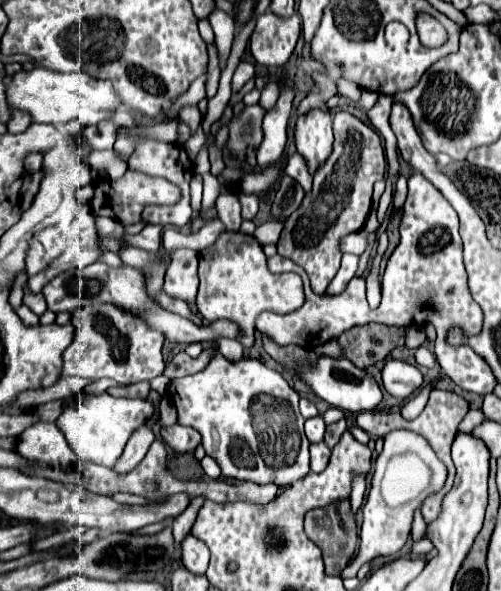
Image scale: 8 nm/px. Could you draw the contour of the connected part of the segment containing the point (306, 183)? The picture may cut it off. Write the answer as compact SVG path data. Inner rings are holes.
M297 153L289 159L289 163L287 163L287 167L285 167L285 173L289 175L289 177L293 177L301 187L303 187L303 191L305 193L309 193L311 191L311 175L307 173L307 165L305 165L305 161L303 161L303 157L299 157Z

